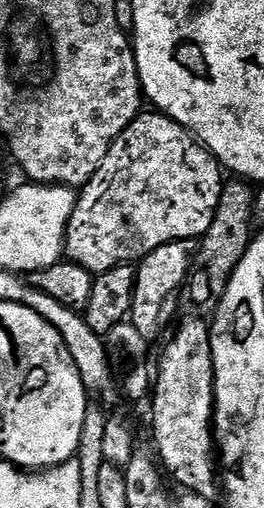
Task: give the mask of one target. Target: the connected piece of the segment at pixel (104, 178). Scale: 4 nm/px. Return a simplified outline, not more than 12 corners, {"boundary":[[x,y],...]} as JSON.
{"boundary":[[144,111],[79,190],[92,274],[214,223],[222,166]]}

